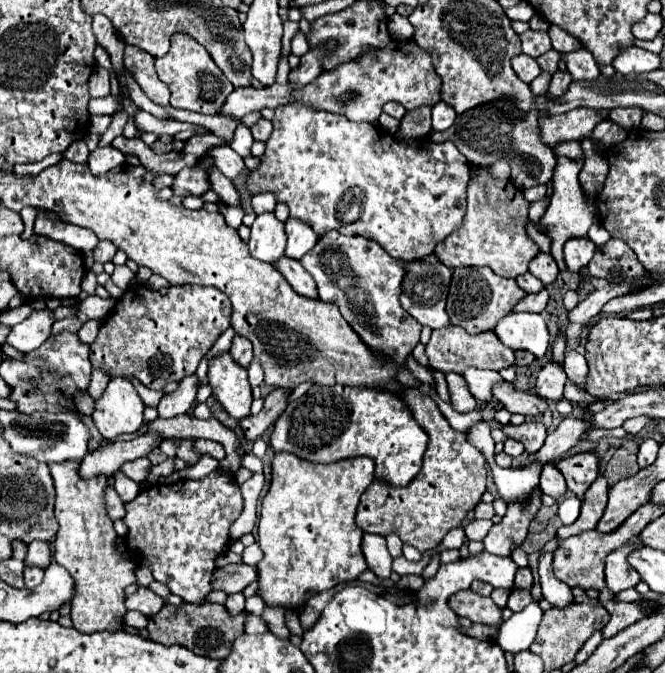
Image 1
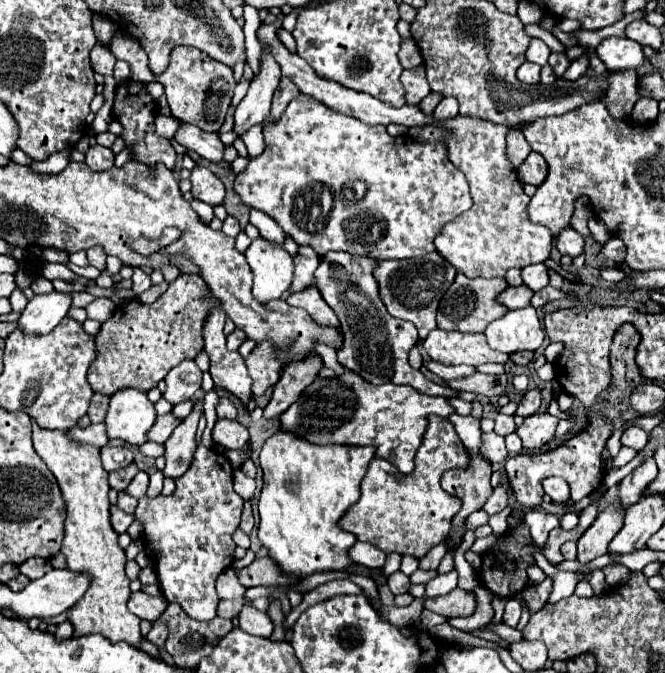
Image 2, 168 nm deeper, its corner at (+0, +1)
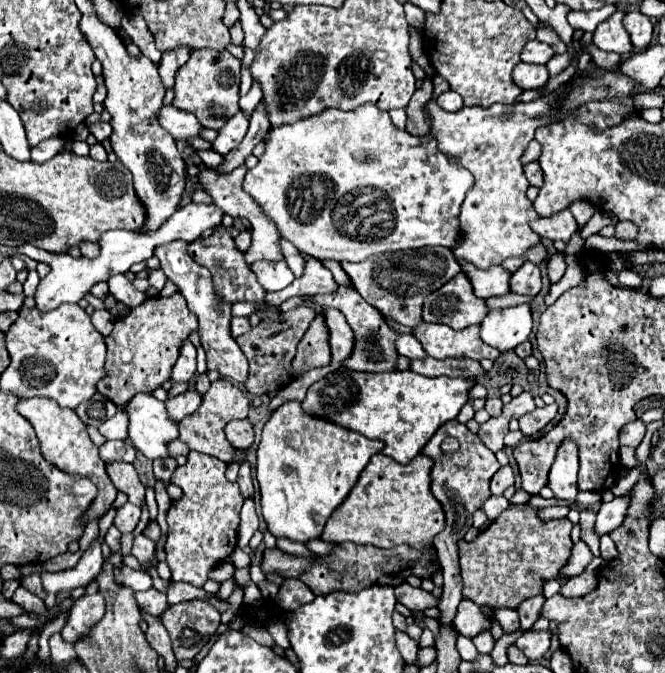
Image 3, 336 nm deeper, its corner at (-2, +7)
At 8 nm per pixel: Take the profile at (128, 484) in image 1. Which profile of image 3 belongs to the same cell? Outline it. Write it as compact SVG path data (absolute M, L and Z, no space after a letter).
M127 502L125 506L121 506L121 508L117 510L117 516L115 516L113 524L115 524L121 532L133 532L135 526L137 526L137 522L139 522L139 516L141 516L139 506Z

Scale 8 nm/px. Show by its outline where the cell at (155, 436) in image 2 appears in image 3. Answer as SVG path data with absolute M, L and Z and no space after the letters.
M189 388L187 392L169 398L169 400L165 402L165 406L167 406L169 416L171 416L175 422L181 422L185 416L193 414L193 412L199 408L199 402L201 402L201 400L203 400L203 396L201 396L195 388Z

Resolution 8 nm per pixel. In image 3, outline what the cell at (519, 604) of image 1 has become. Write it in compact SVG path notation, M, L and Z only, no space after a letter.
M499 608L499 610L495 610L495 618L497 618L497 622L501 624L501 628L503 628L505 634L511 634L511 632L517 632L517 630L519 630L517 610Z

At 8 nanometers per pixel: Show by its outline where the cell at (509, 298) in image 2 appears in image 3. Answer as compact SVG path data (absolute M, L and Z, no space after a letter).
M459 260L459 266L461 266L461 272L467 276L467 280L471 280L475 296L485 300L489 296L501 296L501 294L509 292L511 272L507 272L505 268L495 266L495 268L481 270L481 268L475 268L473 264L461 262L461 260Z

